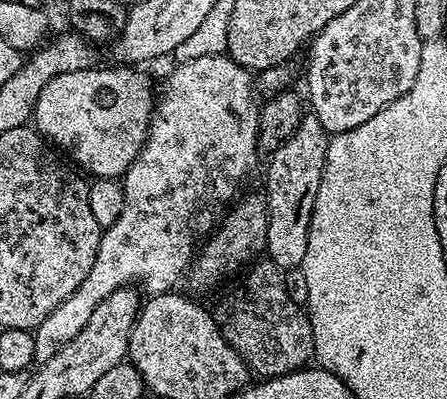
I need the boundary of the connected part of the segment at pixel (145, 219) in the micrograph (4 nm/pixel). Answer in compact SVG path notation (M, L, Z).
M227 53L199 57L196 60L173 65L173 67L172 75L165 80L164 91L161 94L159 91L158 101L152 111L152 125L148 128L148 139L144 141L143 148L140 149L138 156L130 164L130 168L122 175L122 185L124 187L122 216L118 216L118 220L114 220L114 224L101 233L98 256L94 256L94 268L90 268L86 280L82 280L82 284L78 284L78 288L74 288L74 292L70 296L66 296L66 300L62 300L62 304L58 304L58 308L54 308L54 312L50 312L50 316L46 316L46 320L42 320L40 327L34 331L36 339L34 358L37 363L48 362L50 356L54 356L54 352L58 352L58 348L70 344L70 340L74 340L74 336L78 336L78 332L82 332L82 328L86 328L86 324L90 320L90 312L94 312L94 308L98 308L98 304L102 304L102 300L106 300L121 288L136 287L143 291L145 295L151 296L153 294L166 294L173 288L179 287L176 285L179 282L181 285L182 279L187 275L188 267L191 266L192 259L198 253L198 247L219 226L220 219L224 217L229 207L237 201L238 195L241 193L240 185L247 180L248 173L256 166L256 158L258 159L256 141L260 135L260 106L258 101L256 102L255 92L252 91L252 82L254 86L253 71L247 70L245 66L238 65L236 61L228 57Z

